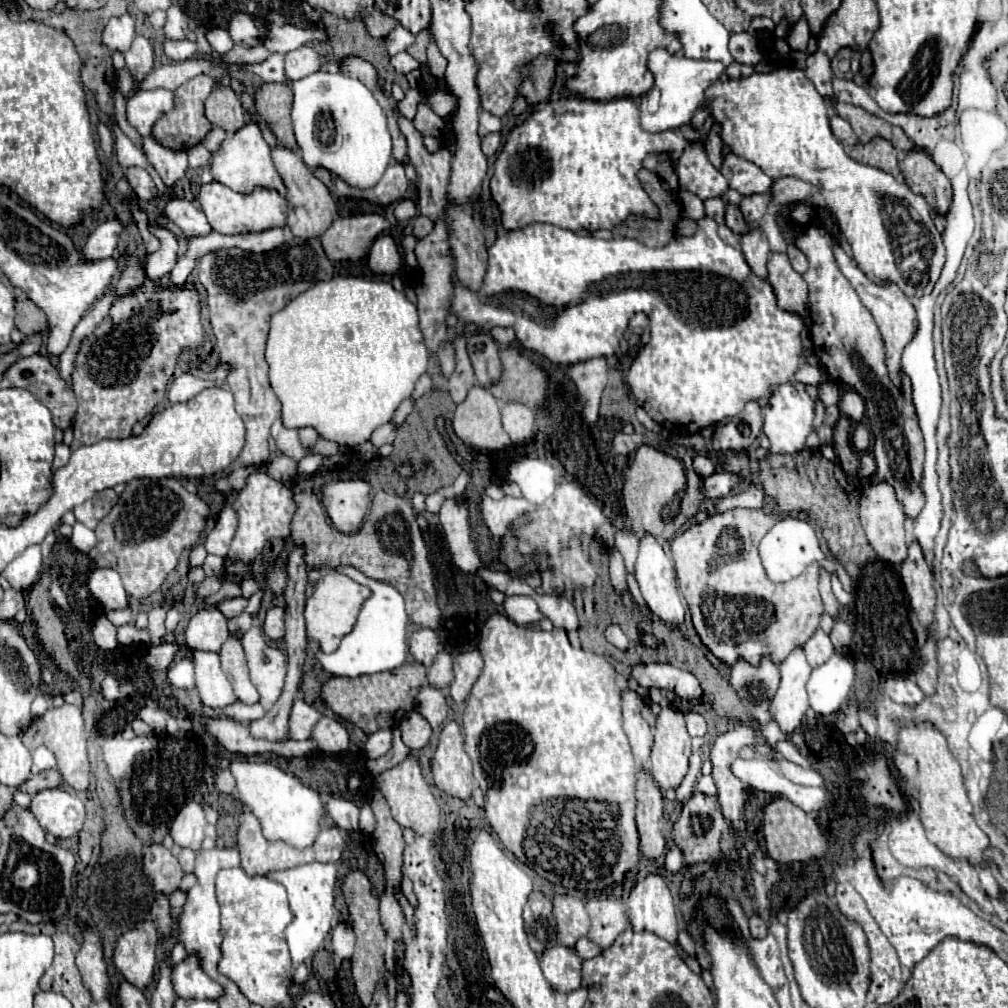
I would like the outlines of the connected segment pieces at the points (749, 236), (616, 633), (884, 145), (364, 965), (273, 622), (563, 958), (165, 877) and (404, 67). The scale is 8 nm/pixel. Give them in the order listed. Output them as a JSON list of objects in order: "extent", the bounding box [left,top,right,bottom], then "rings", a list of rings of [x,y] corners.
[{"extent":[740,228,770,278],"rings":[[[752,228],[750,232],[742,234],[740,236],[740,246],[742,246],[746,262],[752,266],[752,270],[758,276],[766,278],[768,276],[766,262],[768,262],[768,256],[770,256],[770,246],[768,246],[764,230],[762,228]]]},{"extent":[606,624,628,650],"rings":[[[612,624],[612,626],[608,626],[606,628],[606,640],[610,642],[610,644],[614,644],[618,650],[628,650],[628,636],[620,630],[620,626],[618,624]]]},{"extent":[850,138,900,176],"rings":[[[872,138],[872,142],[868,144],[856,144],[852,150],[850,150],[850,156],[862,164],[870,164],[870,166],[876,166],[892,176],[898,176],[900,174],[900,168],[898,168],[898,154],[896,154],[896,148],[884,140],[884,138]]]},{"extent":[342,870,386,1006],"rings":[[[354,870],[346,876],[346,880],[342,884],[342,892],[344,892],[346,904],[350,908],[350,926],[356,932],[356,950],[352,954],[352,978],[354,978],[356,994],[362,1000],[362,1006],[368,1006],[372,1002],[374,988],[376,988],[376,984],[380,980],[380,974],[384,970],[386,934],[384,934],[380,914],[378,914],[378,898],[372,896],[372,886],[360,870]]]},{"extent":[264,606,286,640],"rings":[[[272,606],[268,610],[264,620],[264,632],[270,640],[280,640],[284,636],[284,618],[286,618],[286,608]]]},{"extent":[538,946,582,994],"rings":[[[552,946],[552,950],[544,950],[544,954],[538,954],[544,978],[552,984],[554,990],[568,994],[572,990],[580,988],[580,968],[582,960],[568,950],[566,946]]]},{"extent":[144,846,182,894],"rings":[[[150,846],[144,848],[144,870],[146,876],[152,880],[152,886],[164,894],[174,892],[180,886],[182,870],[170,850],[164,846]]]},{"extent":[392,52,420,74],"rings":[[[400,52],[400,54],[392,56],[392,66],[396,68],[396,72],[400,72],[400,74],[408,74],[408,72],[416,70],[420,64],[418,64],[408,52]]]}]

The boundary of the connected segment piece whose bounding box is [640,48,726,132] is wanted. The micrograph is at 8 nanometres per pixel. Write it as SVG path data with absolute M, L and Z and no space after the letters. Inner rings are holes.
M658 48L648 56L648 70L654 74L654 86L660 90L660 104L656 112L648 112L646 100L642 100L640 124L648 132L664 132L690 124L694 112L700 108L704 100L704 92L714 80L718 80L724 74L726 66L722 62L710 60L688 60L682 54L668 54L664 48Z

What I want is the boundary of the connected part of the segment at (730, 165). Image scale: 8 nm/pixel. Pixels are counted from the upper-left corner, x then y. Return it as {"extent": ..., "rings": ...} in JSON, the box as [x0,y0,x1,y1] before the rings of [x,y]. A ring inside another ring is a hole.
{"extent":[720,152,772,196],"rings":[[[732,152],[724,154],[720,172],[730,182],[730,188],[738,190],[742,196],[764,194],[768,190],[768,186],[772,184],[772,180],[756,164],[748,162],[746,158],[740,158]]]}

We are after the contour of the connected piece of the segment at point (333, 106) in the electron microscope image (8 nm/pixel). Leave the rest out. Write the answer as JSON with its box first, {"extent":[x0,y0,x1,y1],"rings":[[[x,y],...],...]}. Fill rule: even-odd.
{"extent":[290,70,392,188],"rings":[[[318,70],[316,74],[304,76],[296,82],[290,82],[294,90],[294,106],[292,106],[292,122],[298,146],[302,150],[304,164],[308,168],[326,168],[340,178],[344,178],[350,186],[356,188],[372,188],[388,168],[392,158],[392,142],[386,126],[386,112],[374,98],[374,94],[356,78],[344,74],[330,74]],[[324,108],[332,116],[336,126],[334,140],[330,144],[320,142],[318,138],[318,118]]]}

